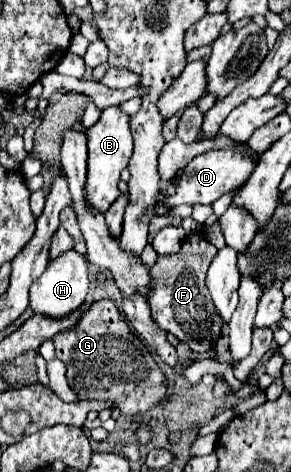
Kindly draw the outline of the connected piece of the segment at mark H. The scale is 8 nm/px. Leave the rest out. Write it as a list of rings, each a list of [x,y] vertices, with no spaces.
[[[74,249],[58,255],[56,259],[52,259],[46,267],[46,271],[34,279],[34,285],[30,285],[30,309],[34,313],[40,315],[48,315],[48,317],[66,317],[68,313],[72,313],[74,309],[78,309],[90,289],[90,273],[88,273],[88,263],[86,257],[76,253]]]

